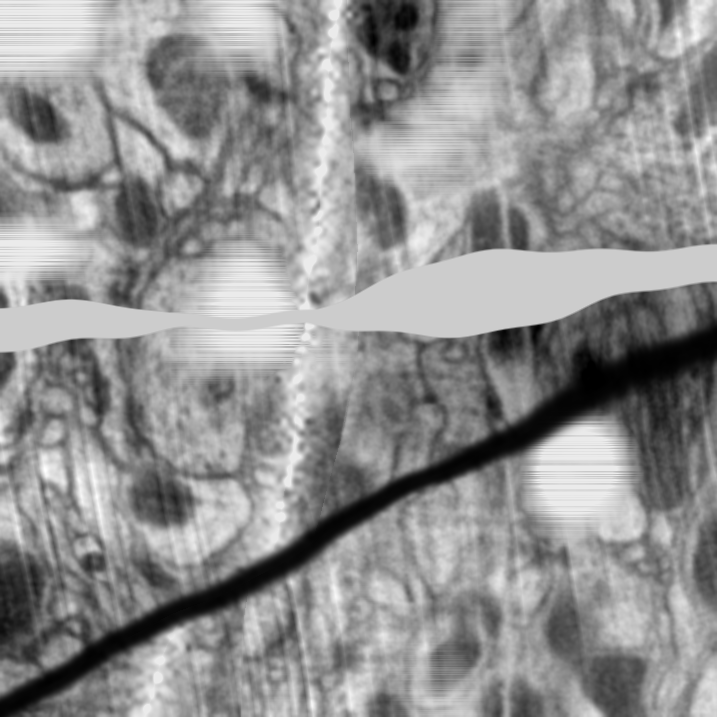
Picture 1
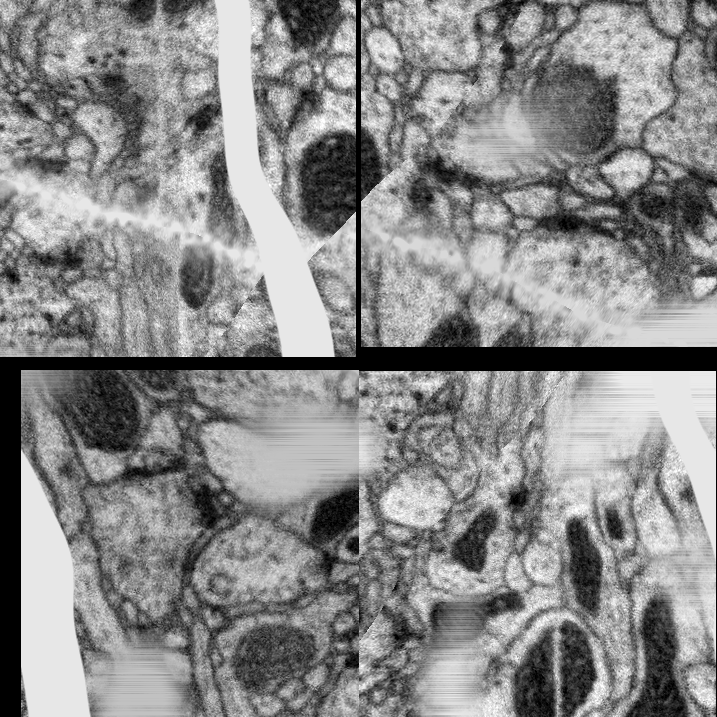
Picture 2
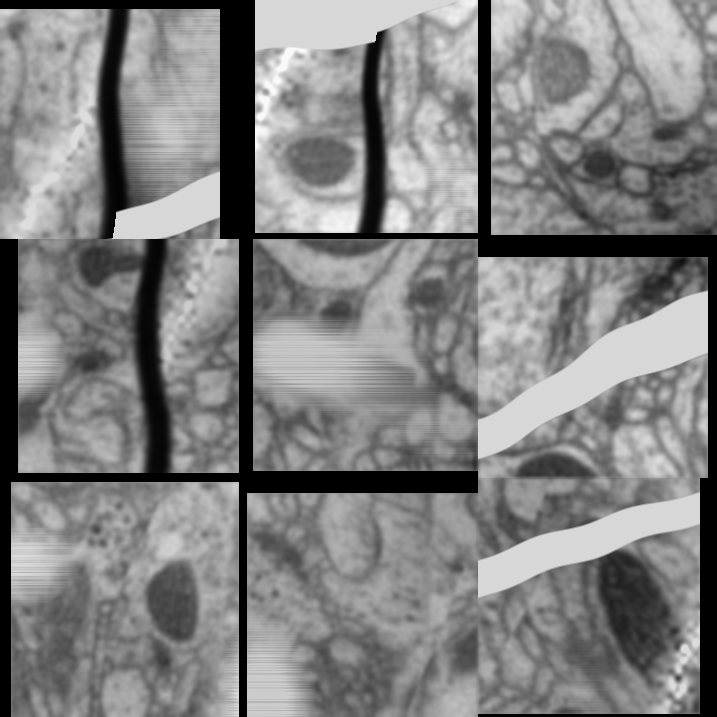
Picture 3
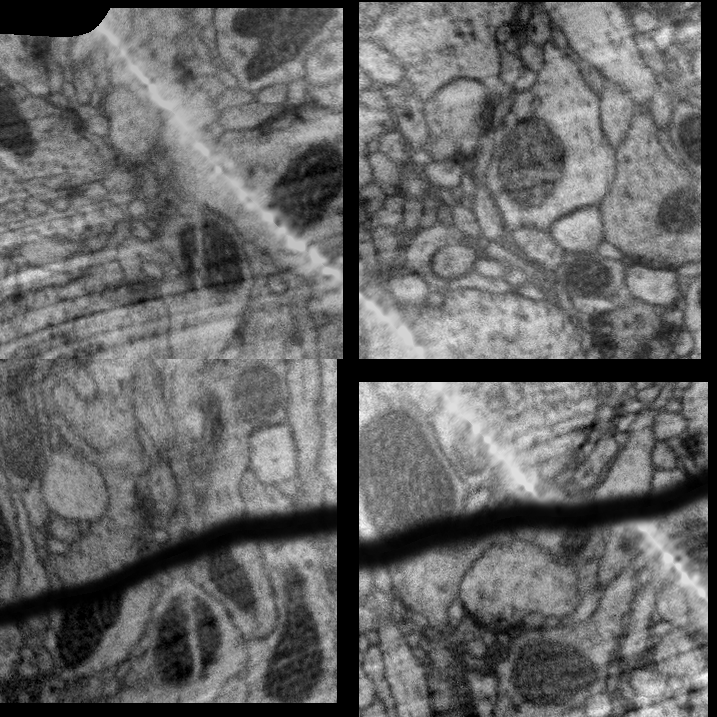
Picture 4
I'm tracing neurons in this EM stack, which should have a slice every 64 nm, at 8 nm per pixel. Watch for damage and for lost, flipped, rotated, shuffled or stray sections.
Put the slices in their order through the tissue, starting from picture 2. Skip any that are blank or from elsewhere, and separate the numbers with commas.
2, 4, 1, 3

